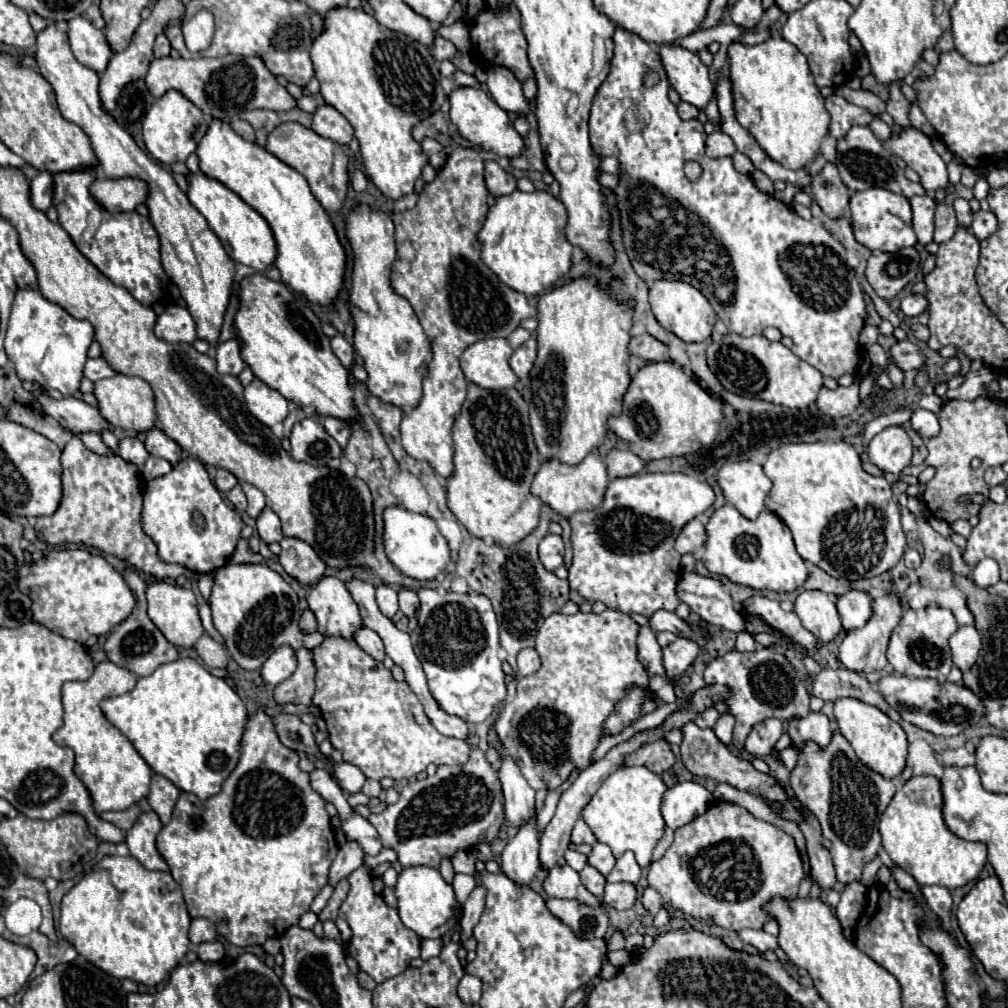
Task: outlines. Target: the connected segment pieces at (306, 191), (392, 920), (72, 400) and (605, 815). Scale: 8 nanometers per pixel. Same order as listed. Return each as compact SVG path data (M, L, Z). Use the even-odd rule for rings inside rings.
M221 121L209 125L207 135L197 147L197 155L199 167L205 175L221 181L269 223L277 243L273 265L281 271L281 281L293 291L305 295L311 303L323 307L333 305L343 289L347 255L327 211L313 197L307 179L267 149L239 137L229 123Z
M365 867L355 869L347 879L351 883L351 889L349 889L347 899L339 907L339 917L343 921L347 921L353 931L351 941L349 941L349 953L357 961L361 971L369 973L377 983L383 983L383 981L403 973L409 967L411 959L419 957L421 939L417 937L415 931L407 929L401 923L397 909L389 907L383 901L383 897L375 895L371 875Z
M33 393L37 401L43 405L43 411L55 417L65 429L73 433L103 433L103 431L113 431L113 427L101 417L97 407L87 405L85 401L77 397L65 397L65 399L51 399L41 393Z
M619 767L603 781L581 817L597 841L611 847L615 857L621 857L625 851L633 851L639 867L643 869L651 865L651 851L665 831L661 815L661 799L665 791L667 787L661 777L647 767Z

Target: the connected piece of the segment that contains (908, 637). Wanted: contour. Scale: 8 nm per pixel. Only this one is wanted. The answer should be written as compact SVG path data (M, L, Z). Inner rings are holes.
M943 607L925 609L905 609L899 625L891 633L891 643L887 649L887 661L893 669L905 677L939 677L947 675L953 667L949 637L959 629L953 613Z

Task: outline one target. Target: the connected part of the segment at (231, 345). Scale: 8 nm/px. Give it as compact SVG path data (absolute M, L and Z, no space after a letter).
M229 339L217 347L217 371L221 375L233 375L237 377L247 363L241 357L241 341L239 339Z

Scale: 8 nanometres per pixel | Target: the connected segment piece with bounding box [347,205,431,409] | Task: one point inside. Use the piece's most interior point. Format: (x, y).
(383, 320)

